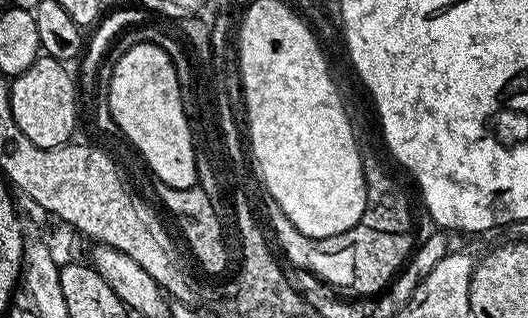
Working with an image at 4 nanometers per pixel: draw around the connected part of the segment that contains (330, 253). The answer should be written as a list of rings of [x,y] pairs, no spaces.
[[[267,205],[266,214],[270,217],[270,226],[286,253],[285,261],[292,266],[299,266],[329,282],[331,286],[354,296],[374,296],[385,291],[394,281],[396,275],[406,265],[412,254],[410,234],[396,232],[375,232],[364,225],[357,225],[350,230],[340,232],[336,236],[309,238],[284,216],[284,212],[276,205]]]

